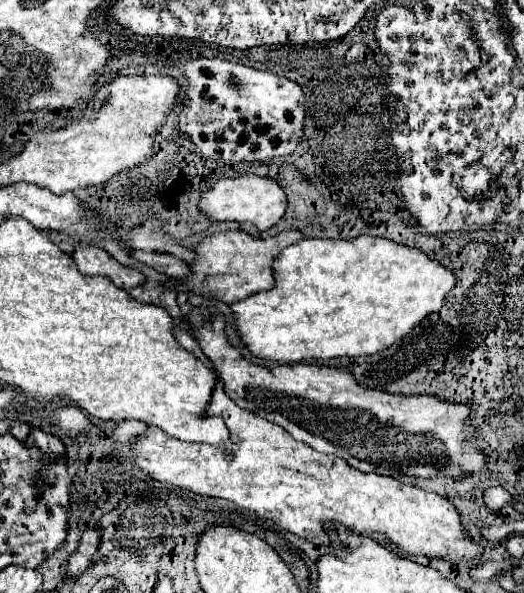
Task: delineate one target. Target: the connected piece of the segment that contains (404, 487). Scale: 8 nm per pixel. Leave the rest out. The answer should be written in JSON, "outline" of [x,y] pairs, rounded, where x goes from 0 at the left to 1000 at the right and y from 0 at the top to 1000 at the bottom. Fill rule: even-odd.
{"outline":[[[420,644],[405,661],[393,698],[427,705],[443,732],[439,745],[416,752],[347,745],[286,718],[252,759],[267,793],[294,809],[366,826],[382,836],[439,843],[454,857],[523,877],[542,894],[595,917],[630,917],[611,914],[611,884],[645,880],[687,904],[729,901],[740,914],[782,934],[832,938],[863,951],[912,948],[920,941],[920,921],[885,897],[878,863],[851,836],[714,796],[695,799],[645,769],[603,762],[588,749],[561,742],[542,722],[450,685],[427,664]]]}

